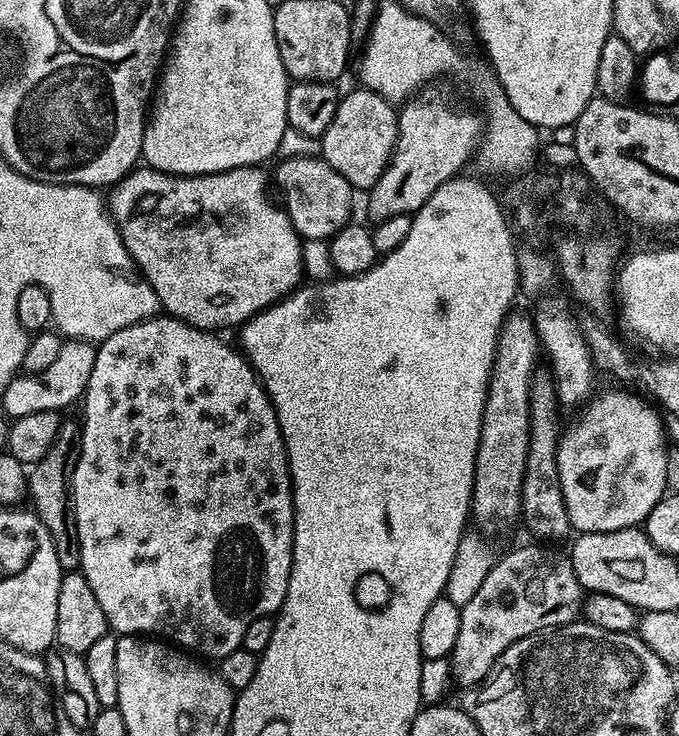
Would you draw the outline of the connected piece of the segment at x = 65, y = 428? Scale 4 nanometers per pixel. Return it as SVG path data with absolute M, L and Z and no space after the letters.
M65 419L61 423L58 434L54 438L54 442L50 446L50 450L46 450L46 454L42 454L42 458L34 465L27 469L28 473L28 491L27 499L32 499L31 507L34 509L36 517L46 526L46 530L50 534L50 538L54 542L54 554L58 554L58 562L61 569L76 570L80 567L80 547L78 546L78 534L76 533L76 523L74 522L74 514L72 513L72 475L74 474L74 466L78 466L78 458L80 457L80 434L82 428L79 423L76 424L72 420Z

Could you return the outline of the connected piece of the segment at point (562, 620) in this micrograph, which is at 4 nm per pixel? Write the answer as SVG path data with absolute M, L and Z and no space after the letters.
M529 542L525 548L516 548L493 563L490 574L478 586L474 598L462 605L460 617L462 630L458 630L458 642L454 642L451 661L451 679L461 684L461 689L467 690L479 686L488 676L488 672L498 662L498 658L507 648L514 646L527 636L539 632L546 632L549 628L561 628L564 624L571 624L582 612L582 589L578 578L572 569L572 561L552 546L541 546L536 542Z

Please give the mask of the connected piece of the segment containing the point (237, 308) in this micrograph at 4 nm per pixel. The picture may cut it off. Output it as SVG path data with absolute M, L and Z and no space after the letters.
M140 166L129 172L127 176L123 176L111 189L112 197L109 195L106 203L112 213L112 219L116 222L116 229L120 232L126 250L134 258L141 276L152 287L154 294L160 300L161 309L167 315L174 316L178 320L185 320L187 324L195 328L221 330L220 328L234 327L235 329L237 326L244 325L252 316L258 315L272 304L277 304L279 300L283 300L284 297L301 287L304 276L302 238L294 230L283 207L276 205L275 208L272 205L272 200L268 197L268 180L264 177L264 171L263 167L257 166L255 168L235 168L205 176L171 176L147 166Z

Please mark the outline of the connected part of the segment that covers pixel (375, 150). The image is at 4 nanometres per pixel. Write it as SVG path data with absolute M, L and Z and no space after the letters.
M363 86L357 87L357 89L357 92L345 91L341 95L338 111L334 113L334 122L330 122L330 126L326 126L320 140L320 151L323 160L334 170L338 170L338 174L342 174L342 178L346 178L346 182L350 182L353 189L371 190L378 182L380 175L386 170L388 160L396 148L398 112L393 105L382 99L378 94L374 94L370 89Z

